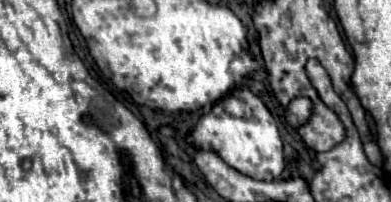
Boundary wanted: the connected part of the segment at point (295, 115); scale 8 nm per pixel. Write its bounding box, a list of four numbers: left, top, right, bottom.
[287,99,311,127]

